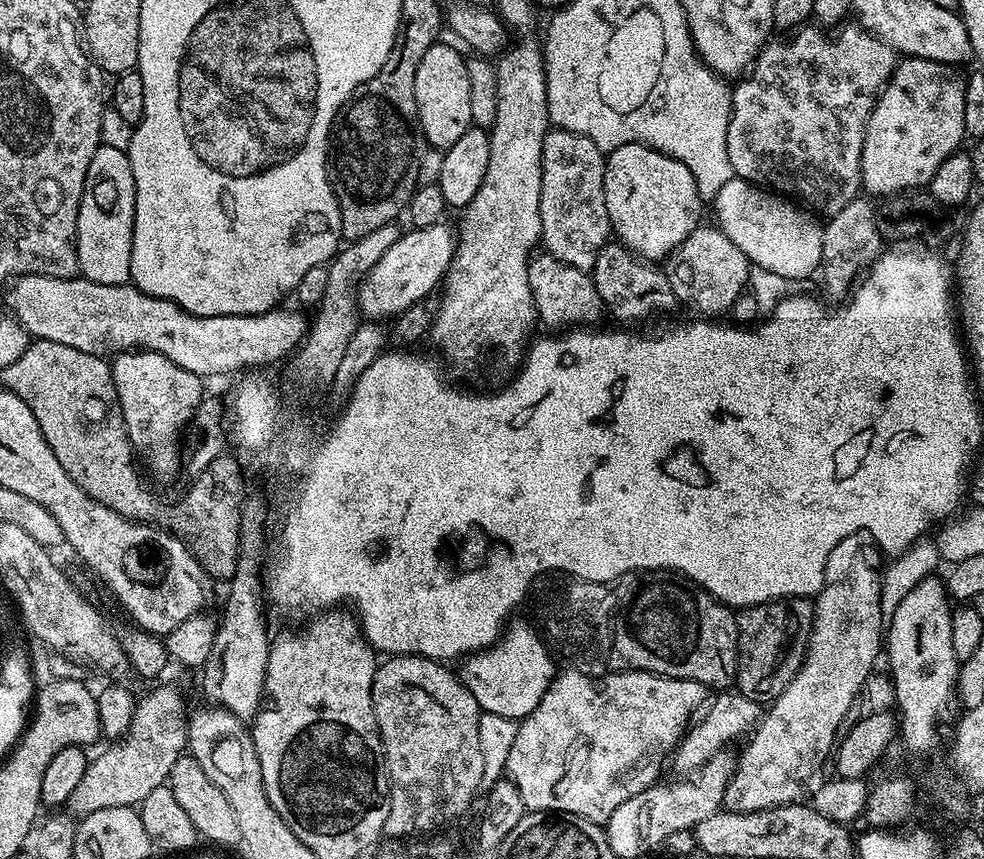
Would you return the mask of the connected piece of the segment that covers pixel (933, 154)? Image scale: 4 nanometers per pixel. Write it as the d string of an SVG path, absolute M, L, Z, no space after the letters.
M917 56L897 63L864 127L860 183L869 197L892 198L900 192L923 189L934 178L934 170L950 154L961 151L960 143L966 140L962 122L966 86L965 77L956 72L959 71L953 65Z

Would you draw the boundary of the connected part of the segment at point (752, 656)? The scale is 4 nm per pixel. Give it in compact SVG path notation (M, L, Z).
M771 600L736 612L738 666L735 687L741 696L750 698L761 706L771 705L782 694L782 690L790 686L808 651L808 638L812 630L811 615L799 616L790 605L783 600Z

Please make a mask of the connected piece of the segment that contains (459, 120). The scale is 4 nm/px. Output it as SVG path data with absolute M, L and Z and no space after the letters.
M434 43L430 46L430 50L426 50L422 62L418 62L418 74L414 74L414 102L418 102L420 128L424 131L425 141L431 147L441 150L454 146L454 142L458 142L458 138L462 138L462 134L466 134L466 130L473 127L470 114L470 74L466 74L468 60L459 47L451 48L444 43Z

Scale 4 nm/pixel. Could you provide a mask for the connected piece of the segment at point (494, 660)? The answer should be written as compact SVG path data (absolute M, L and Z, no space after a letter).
M509 623L495 644L467 657L459 665L458 675L466 690L474 694L481 713L498 714L519 722L532 713L538 702L542 702L542 694L546 694L555 678L558 665L552 661L553 653L545 637L541 633L540 637L528 624L516 623Z

